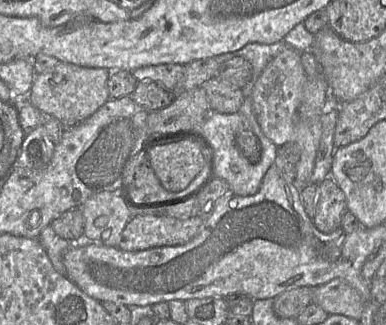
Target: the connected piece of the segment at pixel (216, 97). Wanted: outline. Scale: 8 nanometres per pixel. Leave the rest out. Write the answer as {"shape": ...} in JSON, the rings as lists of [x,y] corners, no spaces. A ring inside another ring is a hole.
{"shape":[[[218,77],[207,80],[201,87],[206,91],[213,112],[221,114],[236,113],[244,101],[241,88],[237,88]]]}

